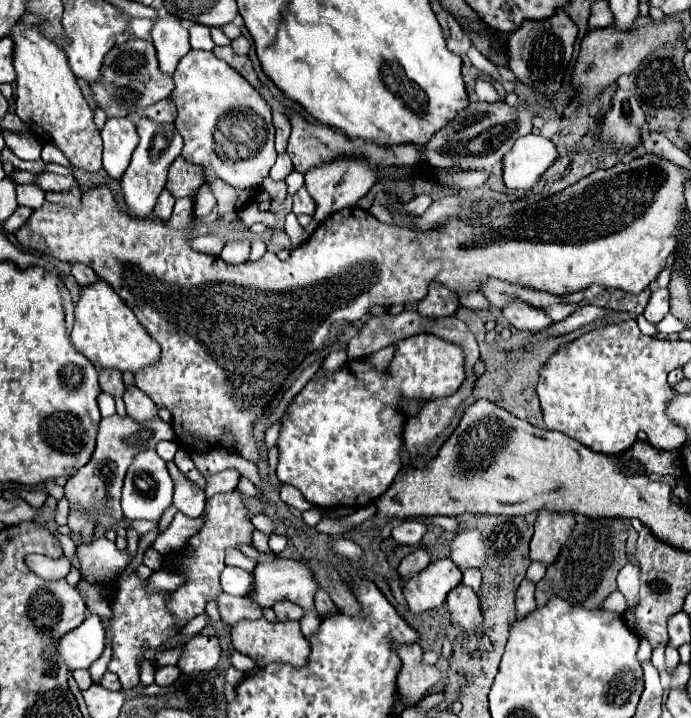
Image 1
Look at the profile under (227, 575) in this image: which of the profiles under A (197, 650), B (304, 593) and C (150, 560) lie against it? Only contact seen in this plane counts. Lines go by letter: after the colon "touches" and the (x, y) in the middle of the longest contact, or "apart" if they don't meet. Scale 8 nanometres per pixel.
A: apart
B: touches (252, 584)
C: apart

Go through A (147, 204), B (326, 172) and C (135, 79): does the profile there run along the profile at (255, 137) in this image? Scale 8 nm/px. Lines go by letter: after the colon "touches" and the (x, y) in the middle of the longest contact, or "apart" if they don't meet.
A: touches (181, 137)
B: apart
C: touches (173, 86)

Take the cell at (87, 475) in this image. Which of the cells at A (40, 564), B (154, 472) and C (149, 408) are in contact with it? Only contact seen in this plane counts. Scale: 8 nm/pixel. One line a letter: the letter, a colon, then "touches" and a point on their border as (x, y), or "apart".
A: apart
B: touches (124, 478)
C: touches (140, 420)

